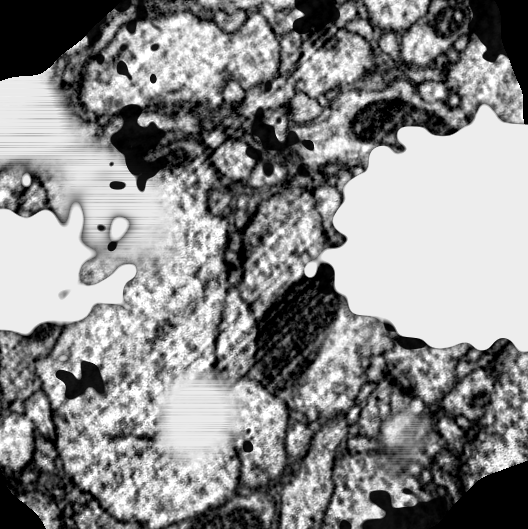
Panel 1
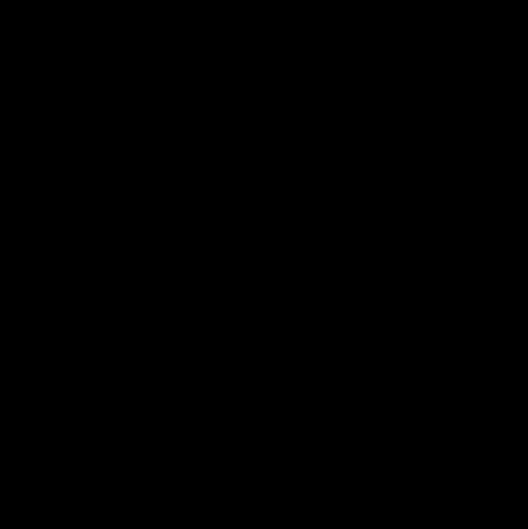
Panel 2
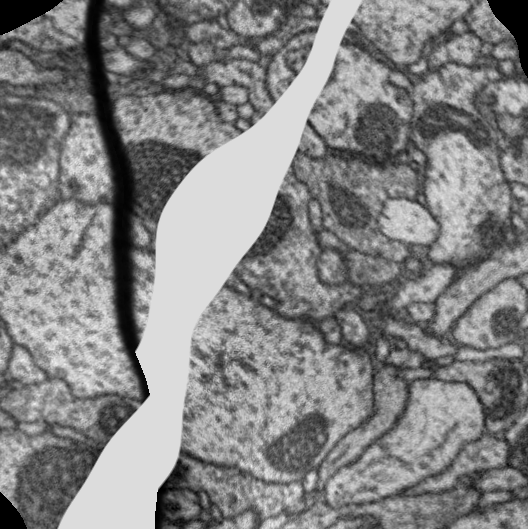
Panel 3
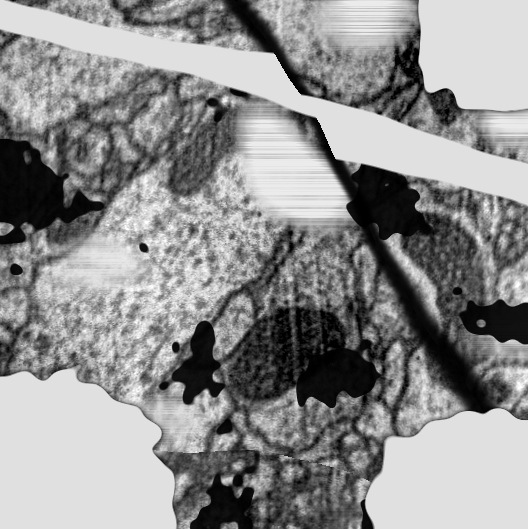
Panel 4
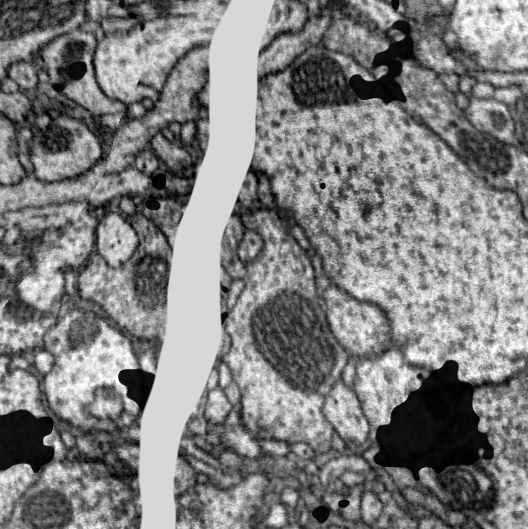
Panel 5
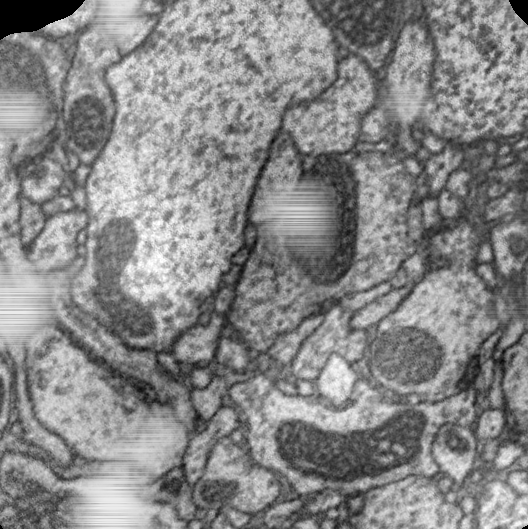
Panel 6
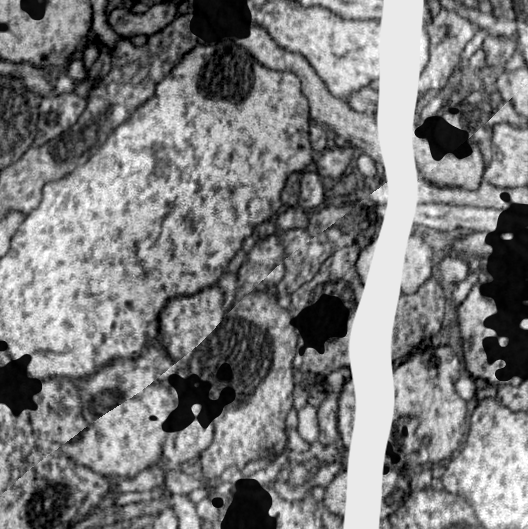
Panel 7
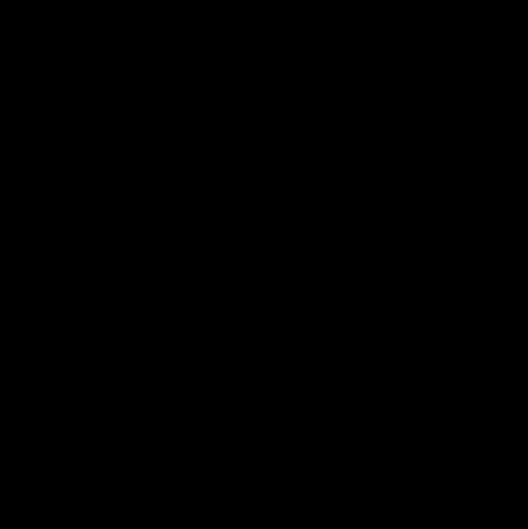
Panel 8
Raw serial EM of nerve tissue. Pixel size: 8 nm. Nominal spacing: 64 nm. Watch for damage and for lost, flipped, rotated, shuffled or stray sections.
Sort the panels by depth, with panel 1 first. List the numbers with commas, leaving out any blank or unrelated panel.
1, 6, 4, 3, 5, 7

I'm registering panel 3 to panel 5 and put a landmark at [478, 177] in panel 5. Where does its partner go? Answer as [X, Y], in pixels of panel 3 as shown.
[130, 397]

